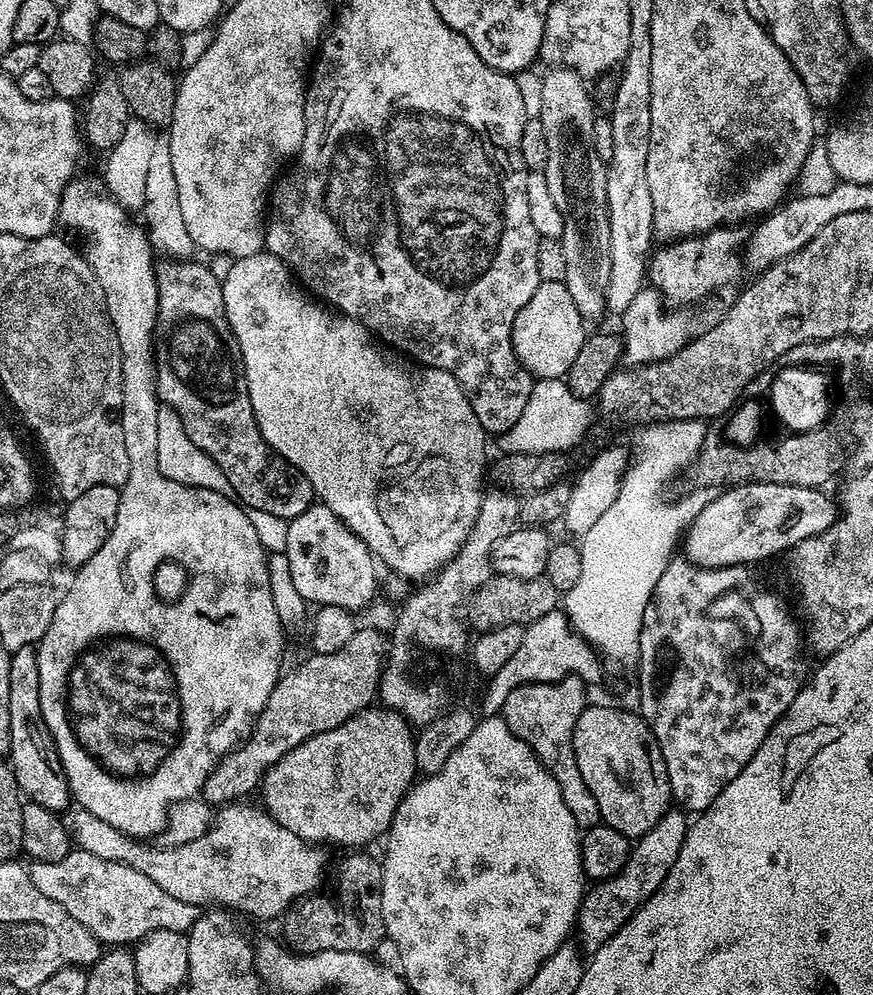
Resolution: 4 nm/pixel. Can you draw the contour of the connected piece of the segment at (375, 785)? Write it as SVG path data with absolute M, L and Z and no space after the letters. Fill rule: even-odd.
M369 706L342 726L314 734L302 746L294 746L290 754L278 758L260 781L258 796L264 799L264 811L286 826L290 834L320 846L345 844L348 850L356 850L387 833L402 798L417 779L415 749L414 728L406 717L383 706Z

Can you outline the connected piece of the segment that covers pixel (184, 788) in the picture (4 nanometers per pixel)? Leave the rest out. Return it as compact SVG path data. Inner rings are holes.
M77 175L69 181L65 192L62 194L59 223L61 225L65 224L66 227L73 228L74 231L81 232L84 235L84 240L88 243L87 262L94 270L98 282L104 288L108 313L114 322L114 330L118 334L118 346L122 358L120 425L122 426L122 439L126 442L126 458L130 458L130 474L120 488L118 518L114 522L114 530L110 530L110 538L106 538L106 542L102 542L102 550L98 550L98 554L94 554L94 558L90 558L80 568L75 569L73 576L76 577L73 578L72 585L65 590L64 596L62 592L62 595L57 599L53 620L39 643L35 645L35 649L38 654L38 702L42 710L44 725L48 727L48 733L51 734L53 742L56 743L56 753L62 762L62 770L68 779L68 789L72 791L72 800L79 807L90 810L90 814L94 814L94 818L102 818L102 822L110 822L110 826L114 826L120 832L125 832L127 836L133 838L152 836L152 838L156 838L164 831L168 821L169 808L183 800L193 799L203 789L205 778L208 777L210 772L214 771L223 756L231 752L237 743L243 741L251 732L256 717L264 709L266 698L270 698L270 690L274 690L274 686L282 675L280 659L284 656L286 631L280 623L278 610L274 606L274 598L271 597L270 580L267 577L268 557L266 549L264 550L264 544L260 541L260 532L252 525L251 518L253 519L253 517L233 497L223 496L214 490L195 488L194 486L186 486L182 482L174 482L174 478L166 478L166 474L162 474L162 470L158 470L156 427L158 426L158 414L162 405L159 396L156 395L156 348L154 347L154 337L158 332L156 323L156 315L158 314L156 264L154 259L152 260L154 249L152 241L148 239L147 231L137 221L136 225L131 218L133 217L130 212L123 208L113 196L109 195L105 185L99 179L96 181L91 180L88 176ZM110 632L136 632L136 636L152 636L152 640L156 640L156 644L160 644L160 648L164 648L164 652L168 652L168 657L172 660L172 664L175 664L176 674L180 676L181 682L187 686L197 684L200 687L200 697L197 700L191 695L184 697L185 727L188 730L185 733L183 744L176 750L175 755L168 760L168 763L164 764L161 772L156 772L150 780L141 780L139 783L120 783L106 777L103 772L96 769L91 760L88 760L84 752L77 748L76 742L72 739L72 733L69 732L68 726L64 724L64 700L68 700L68 695L71 694L72 716L76 717L76 732L80 732L80 740L84 740L84 744L88 744L88 748L92 748L92 752L96 752L96 756L100 756L100 760L104 760L104 764L112 764L112 768L120 768L120 772L144 772L144 768L152 768L152 764L156 764L156 760L160 760L160 756L164 756L164 748L168 748L168 740L172 740L172 732L176 732L176 700L172 700L172 680L168 680L168 672L164 672L164 668L160 668L160 660L157 660L151 649L140 647L140 644L123 644L123 642L108 644L108 648L100 648L100 652L92 652L92 656L84 656L84 664L80 664L80 668L84 668L84 672L80 672L80 668L76 668L76 675L69 676L68 674L68 664L72 664L72 656L76 656L76 648L84 648L84 644L88 644L88 640L92 640L92 636L104 636L105 633ZM80 676L85 676L83 688L70 683L70 680L76 680ZM160 680L164 680L164 692L156 692L156 684L160 684Z

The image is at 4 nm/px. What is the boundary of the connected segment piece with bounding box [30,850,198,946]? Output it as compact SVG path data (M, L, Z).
M79 850L69 852L66 858L58 862L33 863L30 875L34 886L38 886L38 890L46 894L46 898L54 898L54 902L58 902L58 906L62 906L66 914L70 914L70 918L78 918L78 922L82 922L82 926L86 926L86 930L90 930L90 934L94 934L104 946L128 946L159 928L187 933L188 929L194 926L198 915L197 905L178 902L178 898L166 894L162 886L150 882L146 874L119 862L94 858L94 854Z

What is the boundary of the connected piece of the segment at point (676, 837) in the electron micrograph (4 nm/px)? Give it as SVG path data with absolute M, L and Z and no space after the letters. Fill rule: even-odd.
M683 811L665 812L653 828L646 830L646 834L642 834L631 845L626 866L622 866L618 874L608 880L593 883L592 889L589 887L585 891L574 925L574 936L580 939L579 947L585 953L598 951L659 890L666 874L670 874L670 866L674 866L674 858L678 858L678 850L682 850L682 842L689 827L689 817Z

